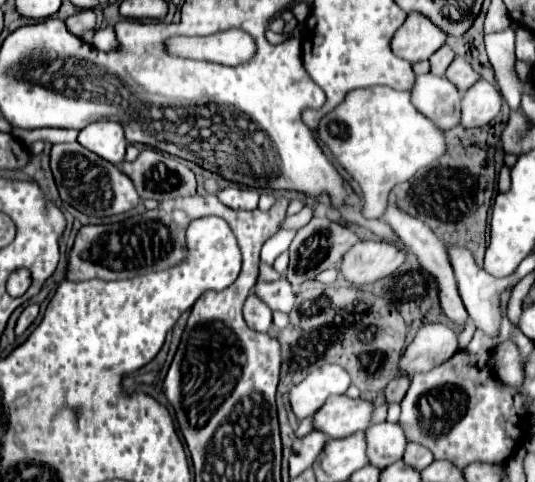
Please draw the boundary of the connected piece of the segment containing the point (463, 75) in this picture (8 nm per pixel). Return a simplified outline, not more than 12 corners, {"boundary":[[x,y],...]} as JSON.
{"boundary":[[456,56],[446,76],[462,92],[480,78],[466,58]]}

